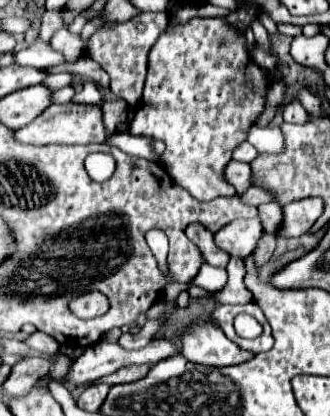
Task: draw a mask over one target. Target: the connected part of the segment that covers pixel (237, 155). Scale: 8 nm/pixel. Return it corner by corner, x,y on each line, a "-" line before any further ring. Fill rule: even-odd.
247,141
241,143
239,149
233,151
233,159
237,159
237,161
247,161
247,163
251,163
255,157
257,157
257,149
251,147

